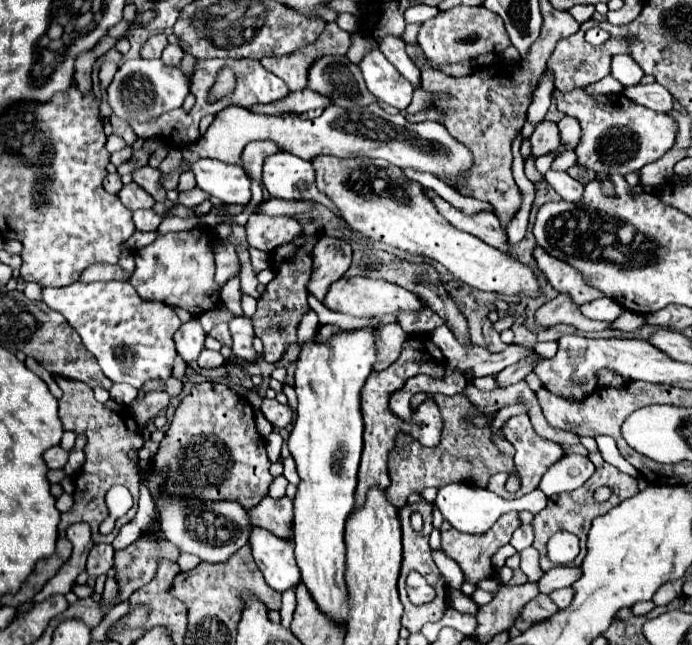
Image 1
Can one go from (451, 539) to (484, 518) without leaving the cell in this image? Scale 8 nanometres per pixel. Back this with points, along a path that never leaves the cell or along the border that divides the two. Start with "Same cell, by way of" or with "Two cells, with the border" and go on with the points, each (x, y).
Two cells, with the border (452, 528), (463, 533), (485, 534), (494, 526), (502, 514), (508, 512), (518, 513)

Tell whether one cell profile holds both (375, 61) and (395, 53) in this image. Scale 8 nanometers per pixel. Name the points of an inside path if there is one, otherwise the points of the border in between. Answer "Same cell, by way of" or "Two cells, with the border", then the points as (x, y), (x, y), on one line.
Two cells, with the border (378, 48), (386, 56), (388, 62), (393, 64), (394, 68), (415, 89)

